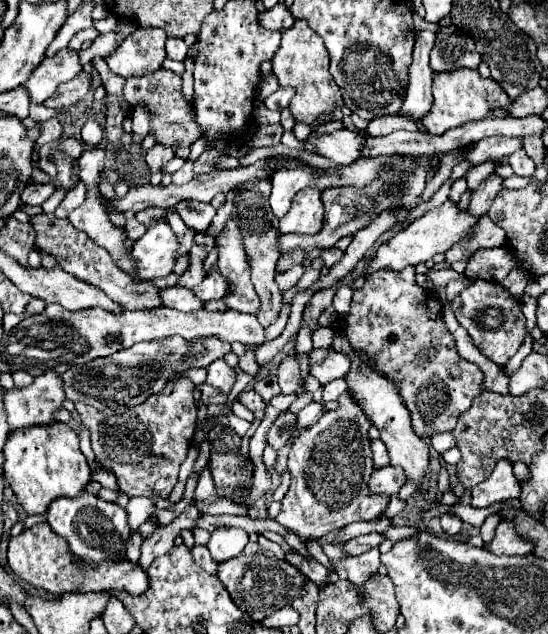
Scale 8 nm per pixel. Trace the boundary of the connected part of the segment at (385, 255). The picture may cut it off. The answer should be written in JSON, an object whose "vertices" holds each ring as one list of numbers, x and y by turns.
{"vertices":[[447,200,443,206,427,210,421,218,413,220,405,230,397,232,393,238,389,238,387,242,383,242,375,254,371,256,367,268,361,272,361,276,369,276,377,270,401,270,405,266,417,266,417,264,425,264,427,260,431,260,435,254,443,254,447,252,453,244,457,244,459,240,467,238,467,234,471,232,471,228,477,224,477,218,469,216,467,210,459,210,455,202]]}

